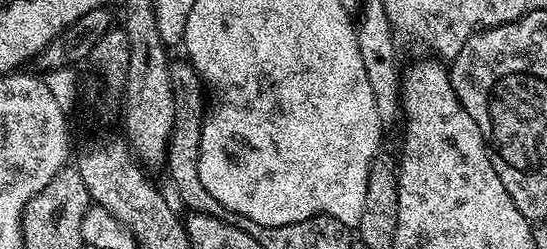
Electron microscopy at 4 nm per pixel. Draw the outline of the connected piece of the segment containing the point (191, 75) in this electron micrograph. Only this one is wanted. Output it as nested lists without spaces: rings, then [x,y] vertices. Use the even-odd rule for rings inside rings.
[[[188,61],[170,62],[169,76],[171,77],[171,93],[175,93],[175,125],[173,136],[169,138],[169,150],[165,153],[164,166],[169,167],[169,179],[177,190],[177,195],[190,208],[190,212],[199,215],[222,214],[223,208],[207,189],[203,189],[203,181],[199,181],[197,168],[197,153],[201,146],[201,124],[207,110],[207,95],[203,84],[192,63]]]

